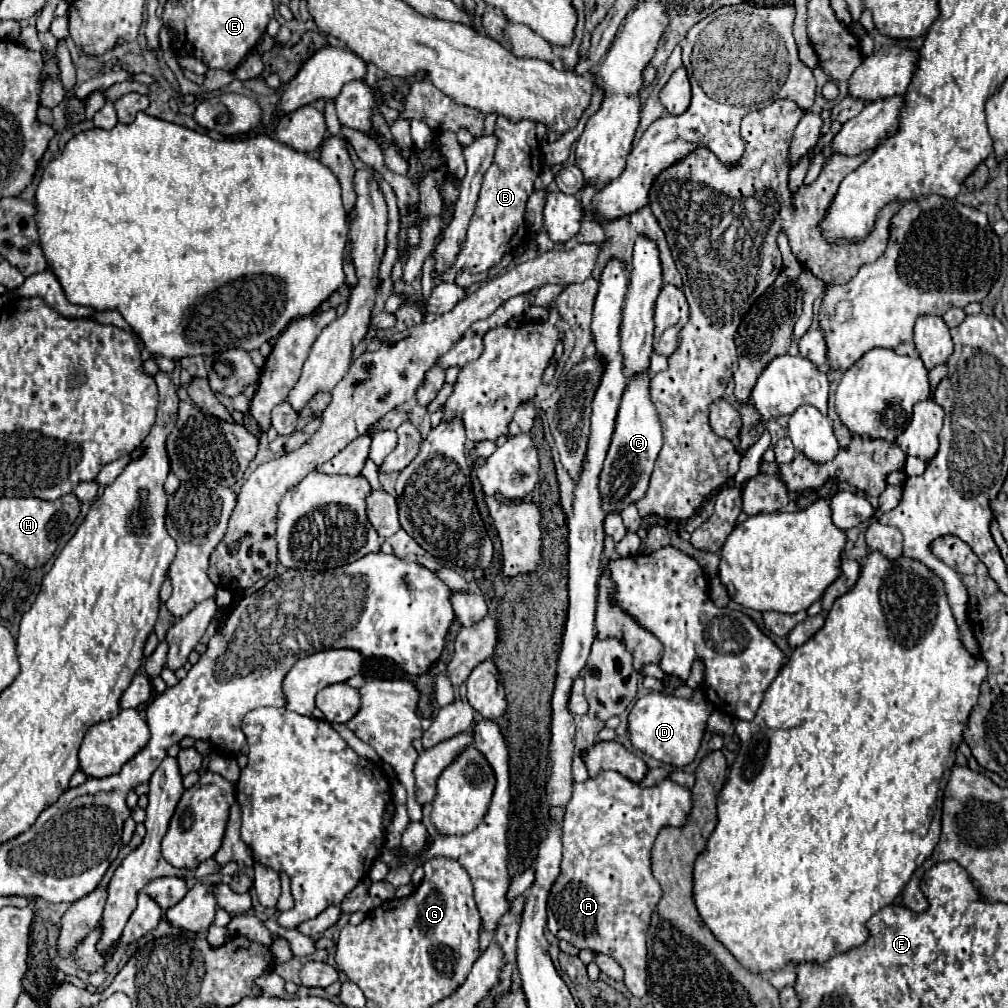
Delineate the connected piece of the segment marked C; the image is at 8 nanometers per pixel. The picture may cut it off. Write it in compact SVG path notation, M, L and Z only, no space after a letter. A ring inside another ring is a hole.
M644 370L644 374L636 374L636 378L630 378L626 384L626 390L620 400L618 416L616 416L612 444L600 474L598 488L602 496L602 508L606 514L622 512L628 504L638 502L646 494L648 480L660 450L662 450L662 426L660 426L656 408L652 406L650 378L648 378L648 372Z

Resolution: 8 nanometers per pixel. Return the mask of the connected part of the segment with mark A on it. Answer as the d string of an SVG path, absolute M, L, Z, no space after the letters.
M600 772L596 778L576 782L566 806L562 828L562 870L548 896L548 930L568 944L596 954L612 956L624 968L624 984L636 998L646 994L646 936L650 916L662 896L650 870L650 850L664 826L684 826L692 810L688 788L666 778L652 788L640 788L618 772Z

